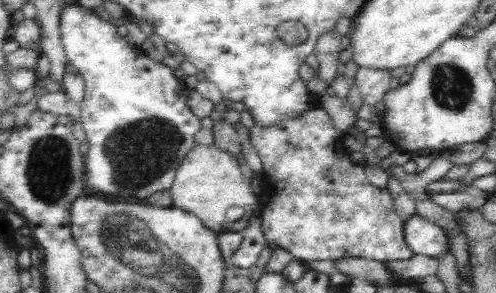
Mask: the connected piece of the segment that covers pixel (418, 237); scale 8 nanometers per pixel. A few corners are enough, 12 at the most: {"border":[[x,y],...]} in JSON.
{"border":[[414,213],[404,220],[413,254],[440,258],[448,250],[441,226]]}

